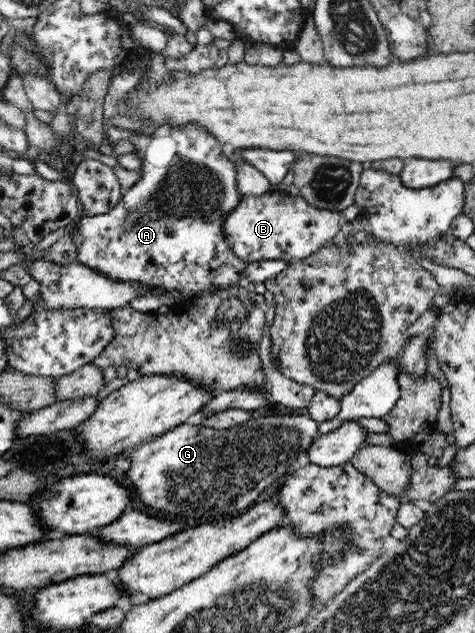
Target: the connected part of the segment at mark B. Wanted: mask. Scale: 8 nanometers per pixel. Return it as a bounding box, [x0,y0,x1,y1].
[225,189,342,262]

